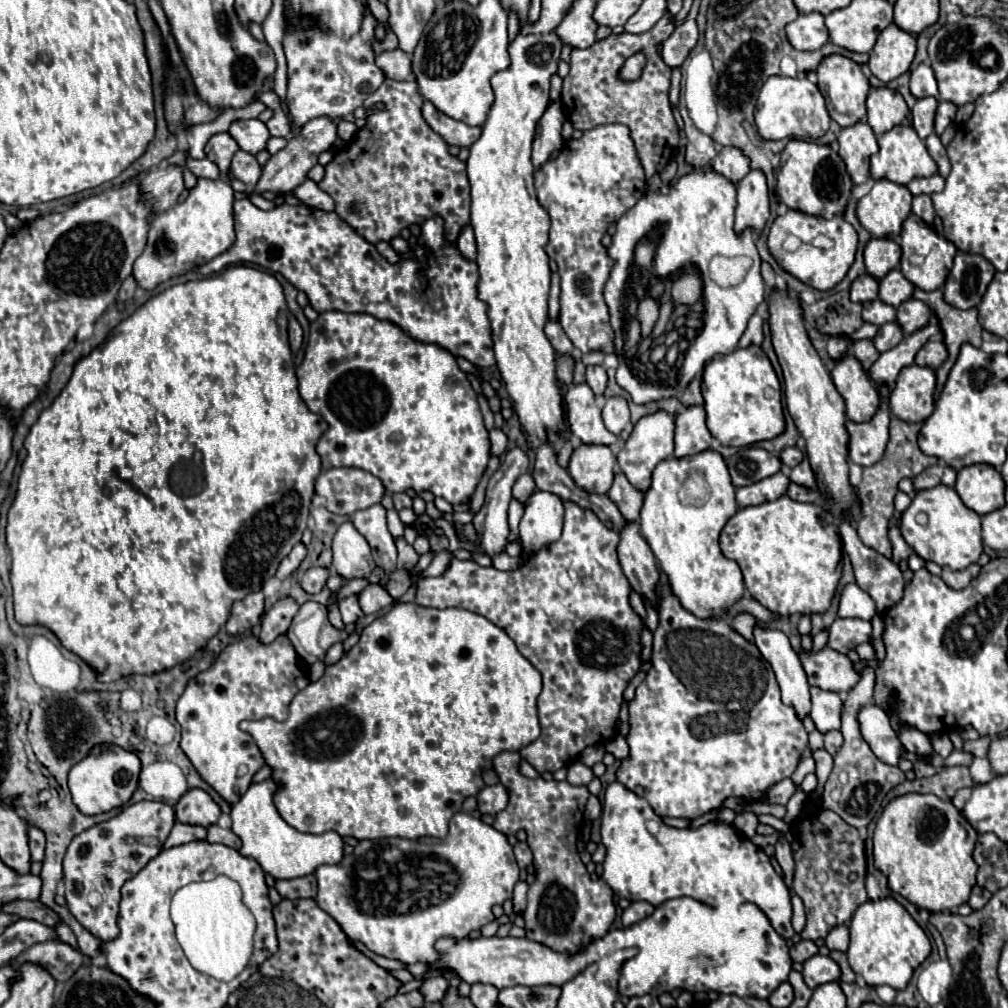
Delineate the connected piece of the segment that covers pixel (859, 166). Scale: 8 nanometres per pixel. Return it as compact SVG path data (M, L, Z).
M857 122L841 130L839 138L839 156L845 160L851 180L861 184L869 178L869 158L879 150L877 136L873 134L867 122Z

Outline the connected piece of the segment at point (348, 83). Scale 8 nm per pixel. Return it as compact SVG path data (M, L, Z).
M365 14L359 34L353 38L337 38L329 30L321 28L317 18L297 16L289 20L283 38L283 50L287 58L287 106L295 124L303 126L315 116L331 116L351 120L353 110L383 84L385 74L375 64L375 28L373 14Z

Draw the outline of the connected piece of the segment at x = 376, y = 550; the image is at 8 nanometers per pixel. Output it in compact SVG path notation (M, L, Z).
M381 504L369 506L367 510L359 510L351 516L351 522L355 524L357 532L365 536L373 550L373 560L377 566L381 566L386 574L397 570L397 548L395 540L387 528L385 520L385 508Z

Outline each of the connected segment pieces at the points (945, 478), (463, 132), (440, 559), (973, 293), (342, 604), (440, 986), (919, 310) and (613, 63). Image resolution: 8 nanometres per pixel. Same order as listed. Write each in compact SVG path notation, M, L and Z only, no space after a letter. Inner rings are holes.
M939 462L935 466L929 466L927 470L923 470L923 474L919 474L913 480L915 490L925 490L925 488L933 488L937 484L947 484L947 486L955 486L957 480L957 470L947 466L945 462Z
M423 100L423 118L425 122L445 138L447 144L455 144L455 146L471 146L471 142L475 142L475 138L479 138L479 130L481 128L473 128L465 122L459 122L443 112L439 112L429 100Z
M448 549L440 552L435 556L429 567L419 575L418 582L425 577L441 576L445 572L445 569L449 565L452 557L453 555Z
M959 250L951 268L951 278L947 278L945 282L943 294L953 306L973 308L981 302L993 274L993 264L987 262L981 254Z
M359 594L339 600L339 612L341 612L341 618L345 624L355 624L363 616L363 612L359 608Z
M435 976L435 978L425 978L423 980L423 984L421 984L421 988L419 988L419 992L423 994L423 998L425 998L425 1004L429 1006L429 1004L433 1004L433 1002L439 1002L441 998L443 998L443 994L445 994L445 990L447 990L447 986L449 986L449 982L445 984L445 978L441 978L441 976Z
M911 298L911 300L903 302L903 306L897 308L897 324L901 326L903 334L911 334L927 324L929 314L931 314L931 310L925 302Z
M665 12L649 32L611 34L605 40L597 40L589 48L573 48L571 72L563 80L561 102L567 108L567 118L571 120L573 128L589 130L599 124L625 124L631 130L631 138L639 150L647 178L661 172L679 146L679 126L673 118L669 102L671 68L661 60L659 54L659 46L673 34L673 30L673 16ZM637 52L643 52L647 58L641 76L637 80L621 80L619 72L625 60Z

